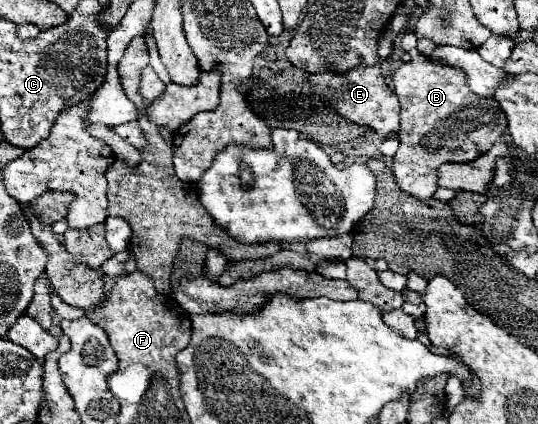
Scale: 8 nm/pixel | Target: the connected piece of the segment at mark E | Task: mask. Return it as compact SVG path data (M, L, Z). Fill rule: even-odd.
M357 67L349 73L317 73L309 75L313 89L327 101L335 111L339 111L347 121L367 125L381 135L397 133L399 131L399 101L397 95L387 87L385 79L381 77L381 67Z

